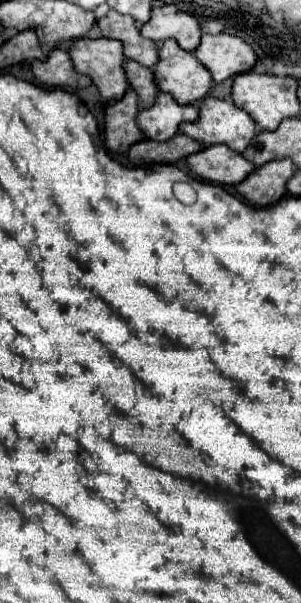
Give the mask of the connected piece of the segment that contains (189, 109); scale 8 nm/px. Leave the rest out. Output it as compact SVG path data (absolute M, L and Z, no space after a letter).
M161 92L155 106L139 112L139 128L151 140L173 138L181 122L193 122L199 118L199 108L193 104L179 104L171 94Z

